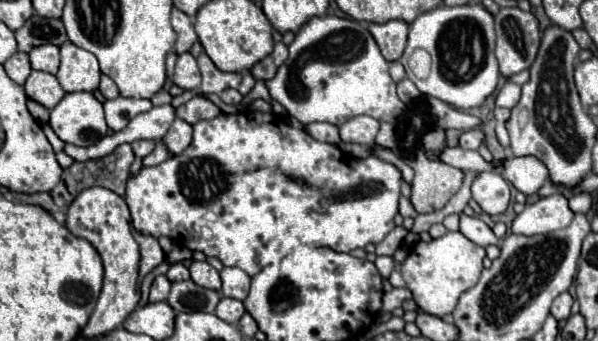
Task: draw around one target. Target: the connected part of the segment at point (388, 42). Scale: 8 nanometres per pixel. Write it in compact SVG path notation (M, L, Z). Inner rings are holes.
M390 20L384 24L370 24L368 30L372 32L374 40L380 46L380 52L386 60L400 60L404 46L406 46L406 34L408 34L408 24L404 20Z

